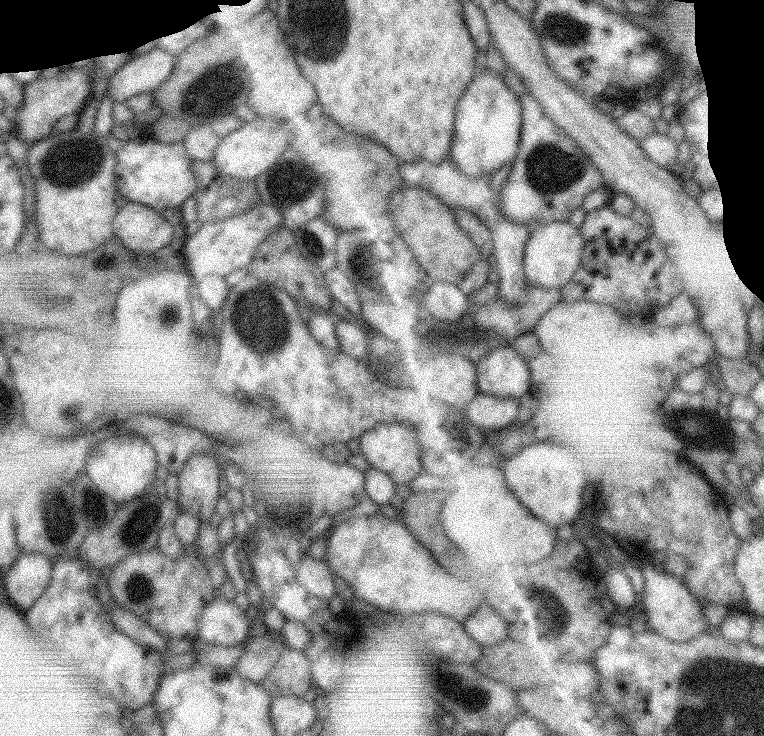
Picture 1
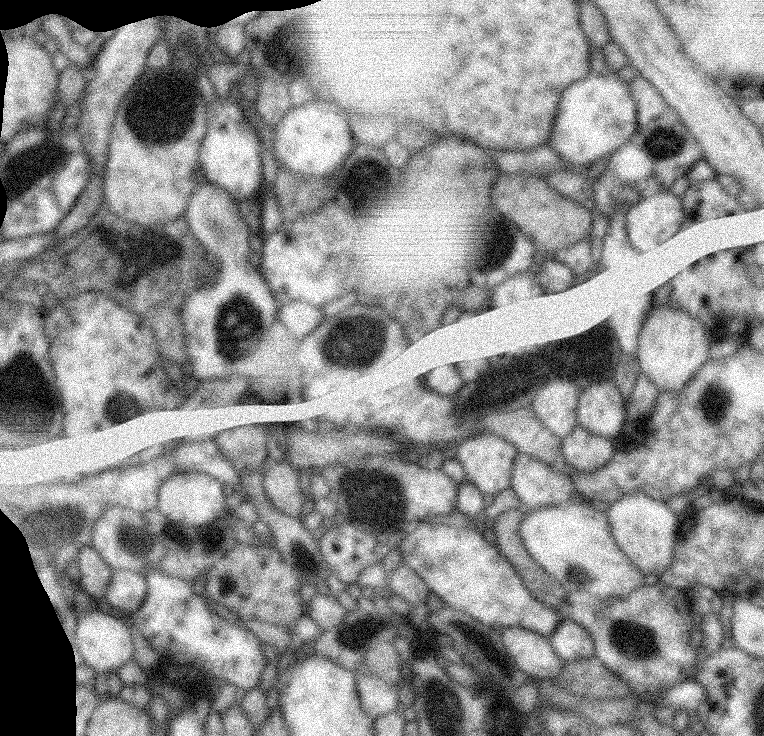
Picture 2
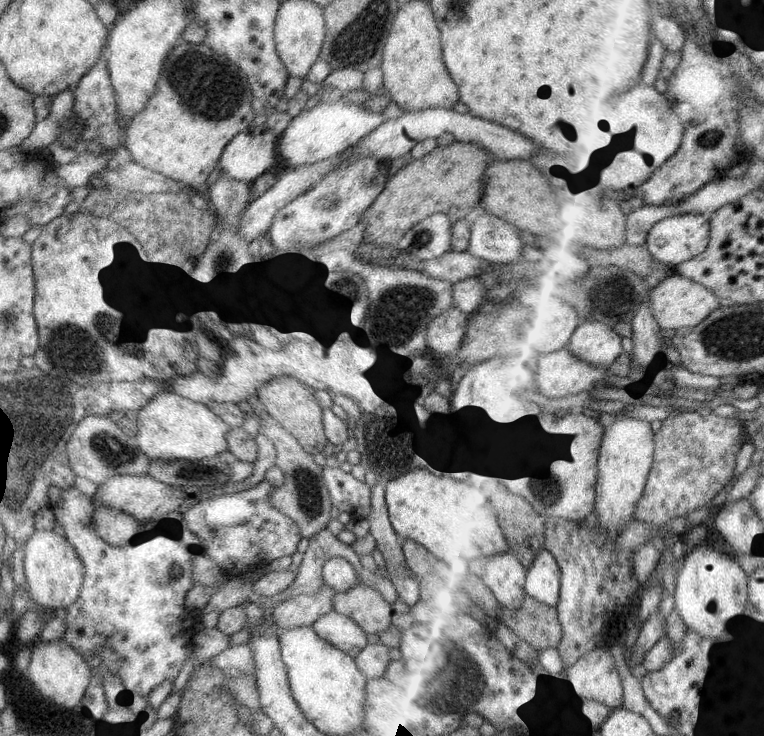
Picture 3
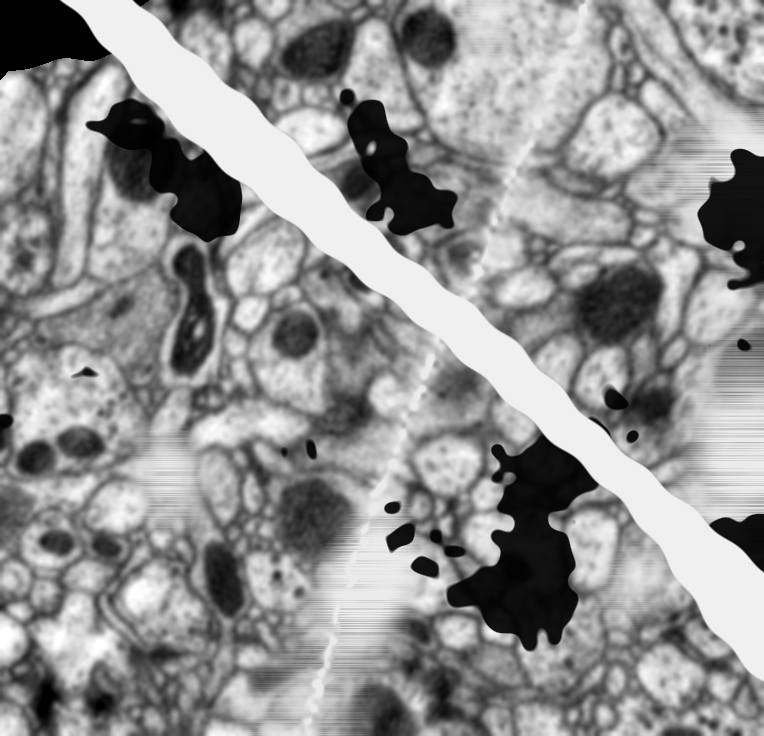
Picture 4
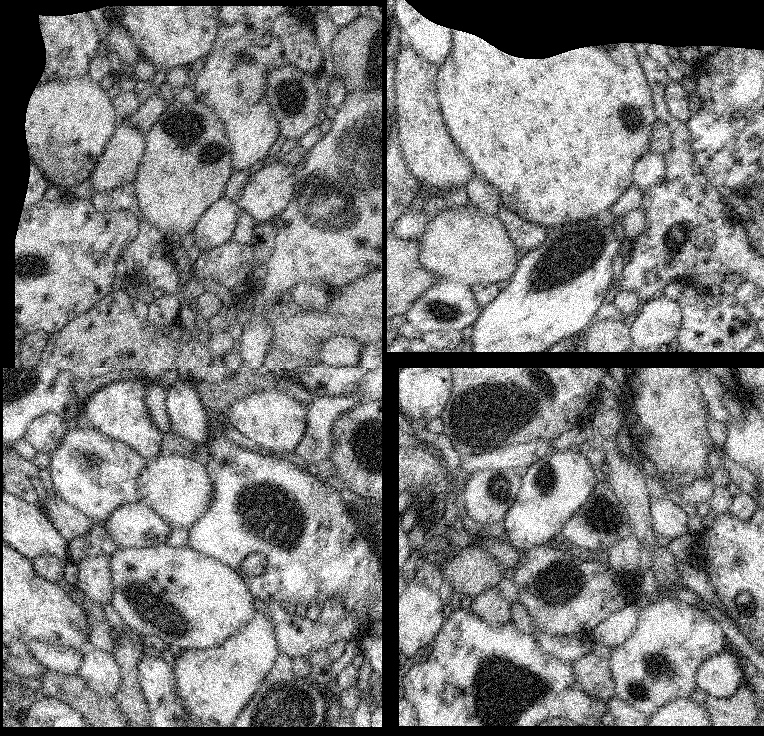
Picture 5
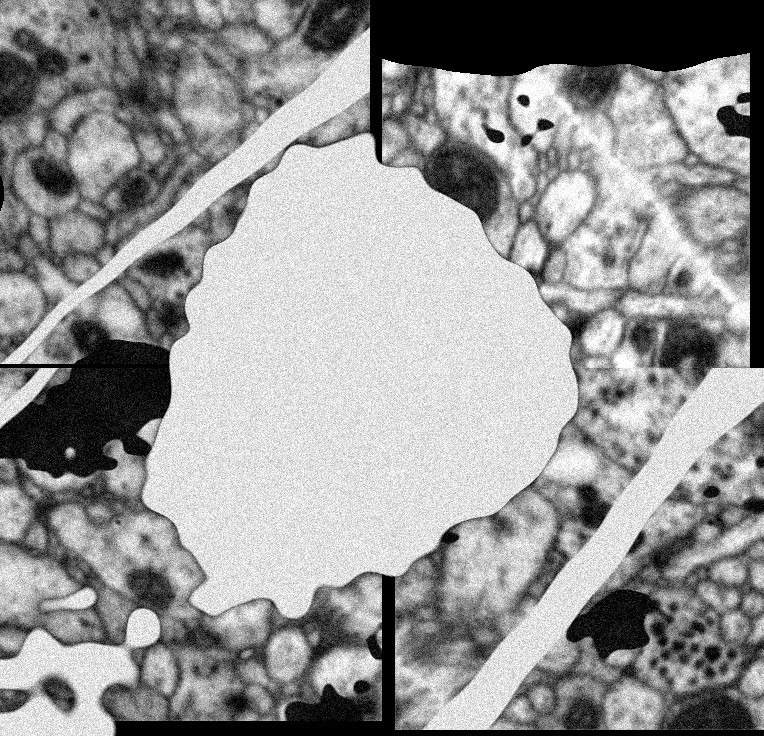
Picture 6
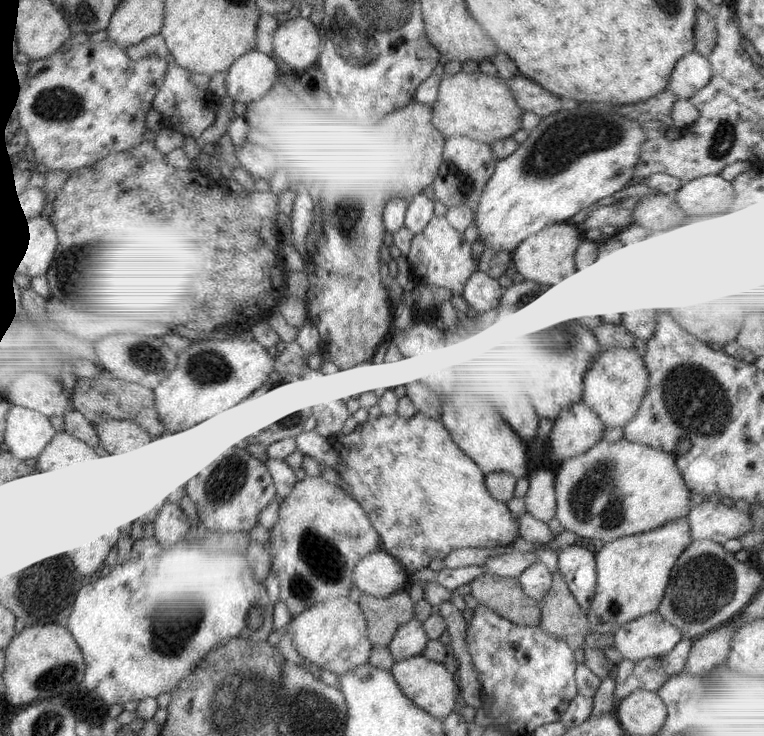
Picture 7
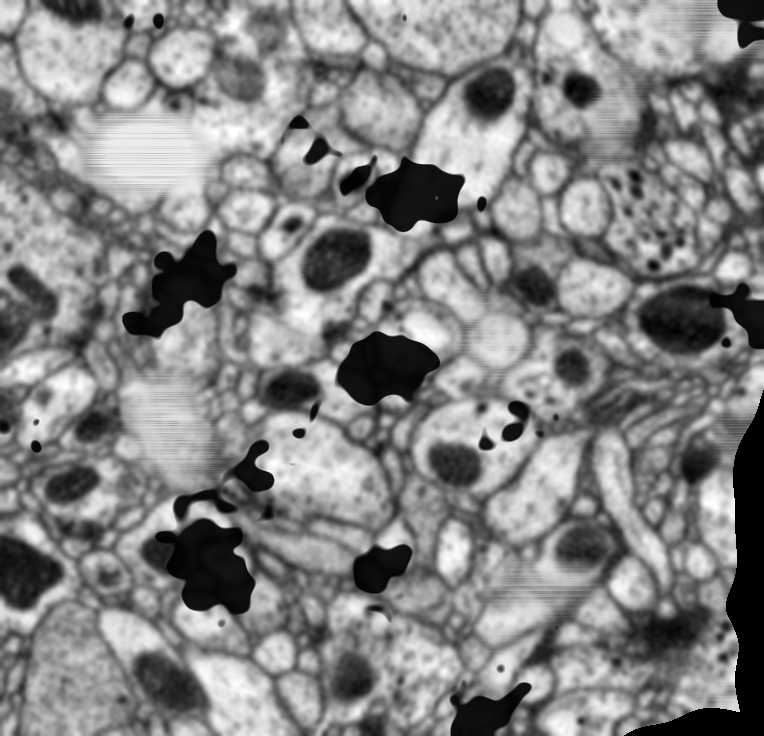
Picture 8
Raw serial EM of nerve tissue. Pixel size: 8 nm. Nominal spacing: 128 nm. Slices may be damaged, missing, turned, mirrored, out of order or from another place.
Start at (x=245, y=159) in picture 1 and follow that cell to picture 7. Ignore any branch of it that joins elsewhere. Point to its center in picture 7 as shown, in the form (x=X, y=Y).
(x=295, y=41)

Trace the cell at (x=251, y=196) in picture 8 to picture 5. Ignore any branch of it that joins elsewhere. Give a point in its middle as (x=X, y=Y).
(x=340, y=353)

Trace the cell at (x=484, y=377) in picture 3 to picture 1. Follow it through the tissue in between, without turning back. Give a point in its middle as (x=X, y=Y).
(x=393, y=448)

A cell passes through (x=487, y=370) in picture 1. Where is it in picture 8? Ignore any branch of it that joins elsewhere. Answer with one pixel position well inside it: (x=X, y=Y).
(x=498, y=341)

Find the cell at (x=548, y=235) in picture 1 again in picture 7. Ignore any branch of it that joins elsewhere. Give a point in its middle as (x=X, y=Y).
(x=705, y=196)

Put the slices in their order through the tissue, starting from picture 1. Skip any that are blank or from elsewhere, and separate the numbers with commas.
1, 2, 4, 3, 6, 8, 5, 7

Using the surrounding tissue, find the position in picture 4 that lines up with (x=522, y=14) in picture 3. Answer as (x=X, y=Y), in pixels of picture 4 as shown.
(x=493, y=50)

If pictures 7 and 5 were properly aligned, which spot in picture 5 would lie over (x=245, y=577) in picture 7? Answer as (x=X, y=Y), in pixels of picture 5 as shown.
(x=586, y=678)

